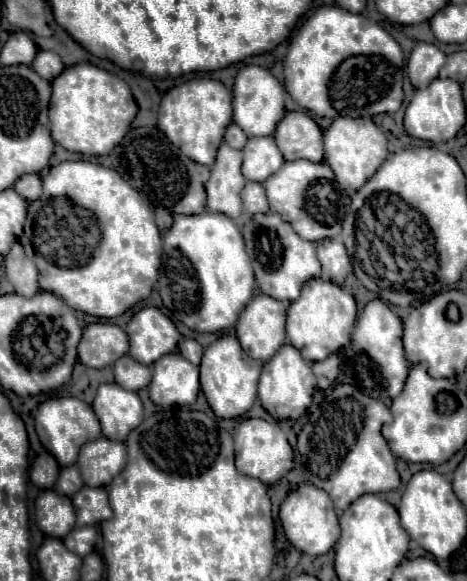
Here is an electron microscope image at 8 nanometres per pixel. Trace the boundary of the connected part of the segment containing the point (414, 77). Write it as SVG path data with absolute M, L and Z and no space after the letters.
M417 42L407 62L407 74L411 84L415 88L427 88L437 78L443 64L445 52L441 52L435 44Z

